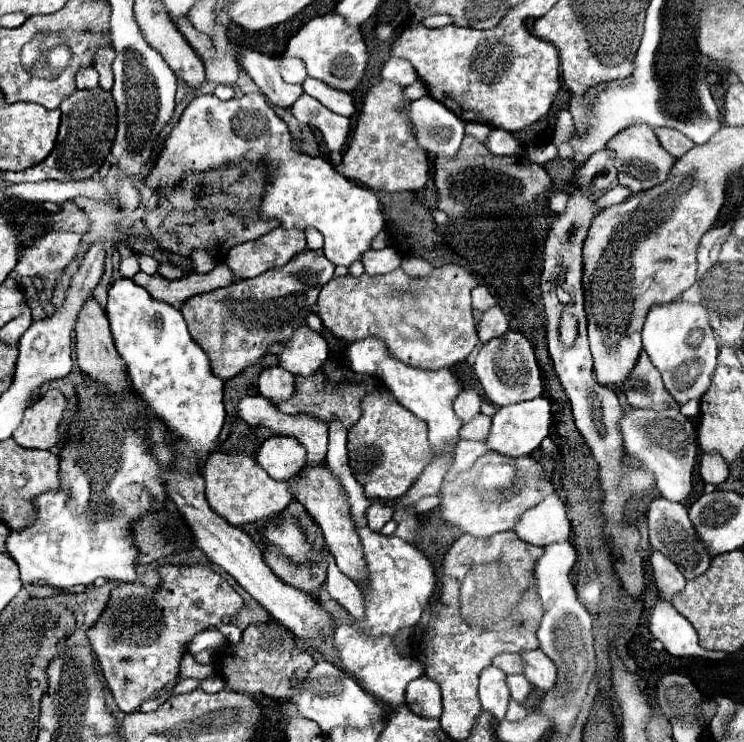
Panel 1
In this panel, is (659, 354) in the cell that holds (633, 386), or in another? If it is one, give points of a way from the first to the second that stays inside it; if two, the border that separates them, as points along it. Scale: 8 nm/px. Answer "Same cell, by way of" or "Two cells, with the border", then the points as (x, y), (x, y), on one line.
Two cells, with the border (643, 350), (648, 354), (650, 361), (660, 372), (664, 387), (666, 387), (668, 393), (672, 395), (679, 406)

